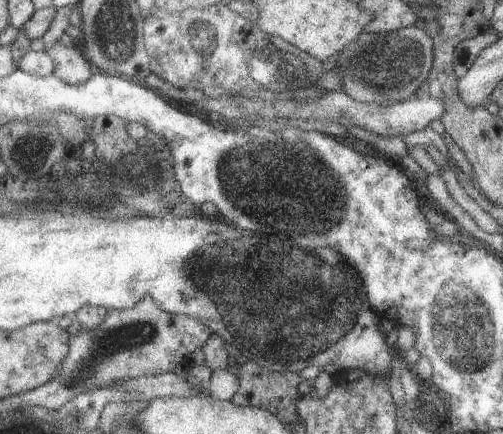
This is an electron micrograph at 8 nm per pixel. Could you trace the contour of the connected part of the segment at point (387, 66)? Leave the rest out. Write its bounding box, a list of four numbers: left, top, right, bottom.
[331,26,432,106]

